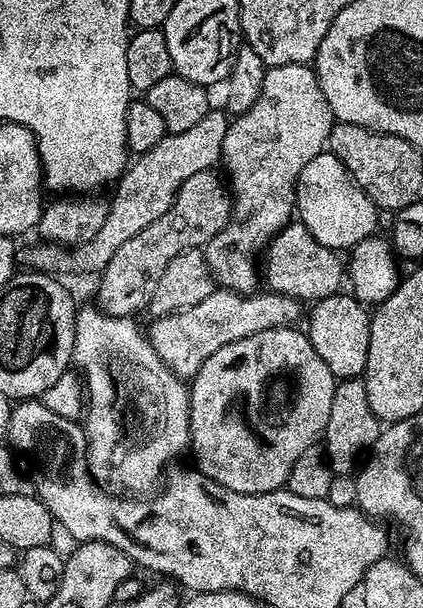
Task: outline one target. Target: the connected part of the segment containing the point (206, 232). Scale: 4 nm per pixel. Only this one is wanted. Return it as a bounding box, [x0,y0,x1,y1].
[96,169,231,318]

